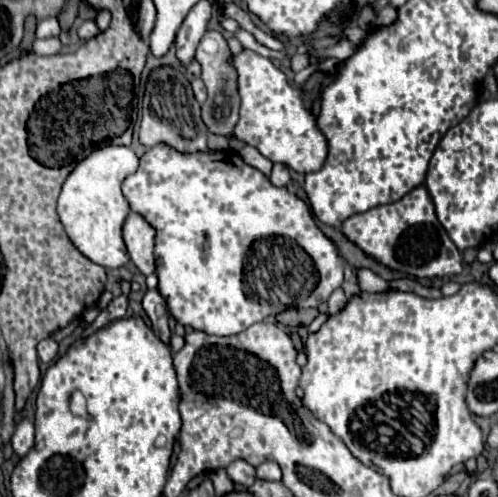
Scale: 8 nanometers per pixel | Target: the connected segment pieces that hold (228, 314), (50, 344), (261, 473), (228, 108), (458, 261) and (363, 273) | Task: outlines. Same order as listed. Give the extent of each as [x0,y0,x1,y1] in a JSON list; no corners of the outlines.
[[122,145,344,335],[38,339,58,363],[256,461,282,481],[194,31,240,137],[342,185,462,277],[358,269,388,293]]

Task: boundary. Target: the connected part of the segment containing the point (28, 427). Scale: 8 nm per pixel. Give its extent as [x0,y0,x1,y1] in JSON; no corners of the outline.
[12,419,34,457]

